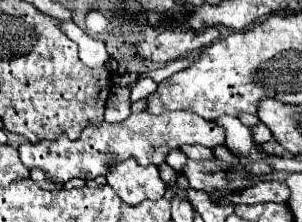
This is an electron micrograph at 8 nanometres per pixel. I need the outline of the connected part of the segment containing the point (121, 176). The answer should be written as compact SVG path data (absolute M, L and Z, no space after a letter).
M120 160L116 164L108 164L106 182L130 206L136 206L142 200L160 200L166 192L158 166L142 166L138 160Z

